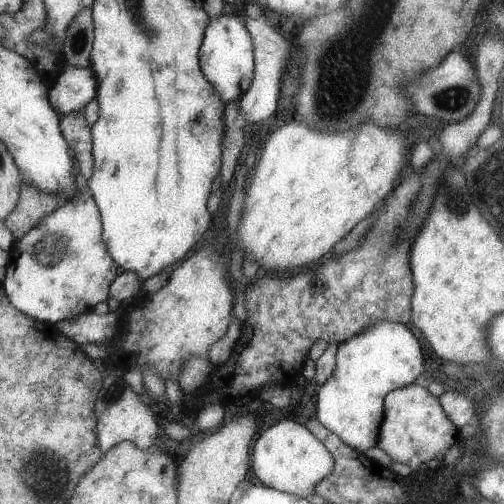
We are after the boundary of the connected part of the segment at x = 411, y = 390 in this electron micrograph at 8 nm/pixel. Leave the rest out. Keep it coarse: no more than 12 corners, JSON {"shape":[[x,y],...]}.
{"shape":[[425,387],[382,400],[375,446],[421,476],[457,427]]}

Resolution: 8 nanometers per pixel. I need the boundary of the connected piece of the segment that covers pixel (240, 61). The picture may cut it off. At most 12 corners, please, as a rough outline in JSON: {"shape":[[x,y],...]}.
{"shape":[[239,14],[208,20],[199,68],[224,105],[249,90],[250,34]]}

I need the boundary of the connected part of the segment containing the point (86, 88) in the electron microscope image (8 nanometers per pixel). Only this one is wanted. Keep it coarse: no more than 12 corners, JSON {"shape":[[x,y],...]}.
{"shape":[[65,63],[49,104],[59,116],[82,110],[95,96],[89,66]]}

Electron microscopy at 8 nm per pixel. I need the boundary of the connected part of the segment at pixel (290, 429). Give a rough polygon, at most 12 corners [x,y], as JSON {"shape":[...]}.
{"shape":[[279,420],[257,434],[251,472],[305,498],[334,465],[307,429]]}

